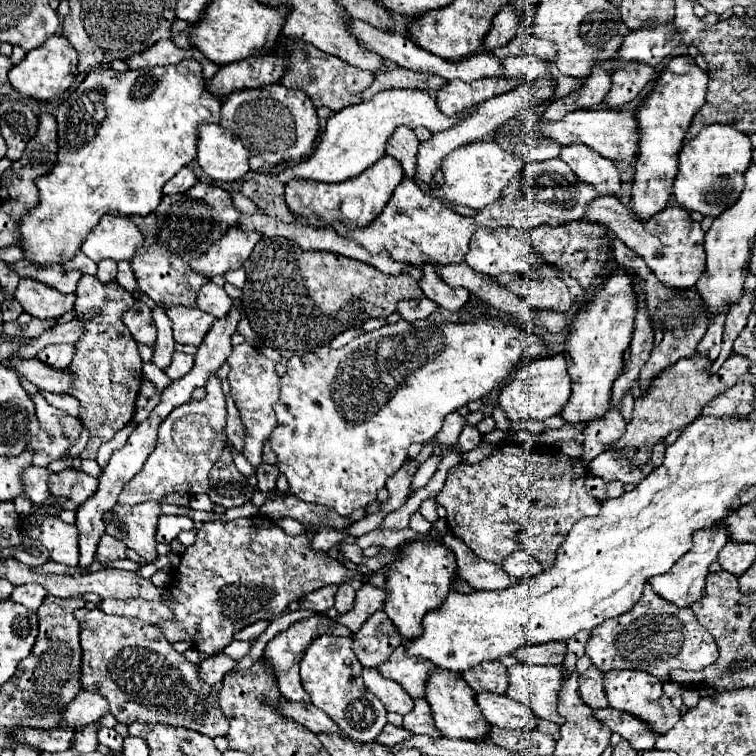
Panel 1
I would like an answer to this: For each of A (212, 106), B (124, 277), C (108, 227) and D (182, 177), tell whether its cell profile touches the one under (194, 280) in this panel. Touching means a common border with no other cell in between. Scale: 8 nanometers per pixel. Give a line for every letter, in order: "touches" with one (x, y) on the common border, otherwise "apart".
A: touches (156, 206)
B: touches (135, 277)
C: touches (143, 242)
D: touches (181, 193)

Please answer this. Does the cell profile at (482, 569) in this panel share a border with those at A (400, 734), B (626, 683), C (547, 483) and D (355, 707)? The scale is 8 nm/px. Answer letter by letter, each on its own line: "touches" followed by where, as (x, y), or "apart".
A: apart
B: apart
C: touches (472, 550)
D: apart

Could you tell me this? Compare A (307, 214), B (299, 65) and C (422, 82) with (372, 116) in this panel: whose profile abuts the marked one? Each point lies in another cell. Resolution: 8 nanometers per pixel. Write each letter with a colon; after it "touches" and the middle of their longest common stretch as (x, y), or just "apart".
A: touches (339, 181)
B: touches (347, 105)
C: touches (399, 88)

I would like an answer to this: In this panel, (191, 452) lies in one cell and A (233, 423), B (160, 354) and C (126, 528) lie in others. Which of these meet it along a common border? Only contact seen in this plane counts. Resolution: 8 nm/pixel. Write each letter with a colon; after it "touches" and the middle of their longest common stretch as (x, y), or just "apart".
A: touches (225, 420)
B: apart
C: touches (154, 500)

